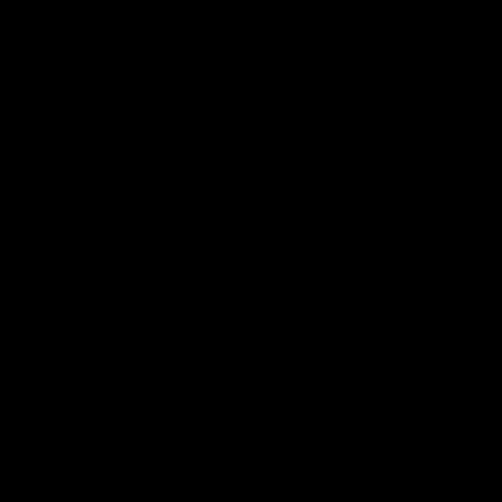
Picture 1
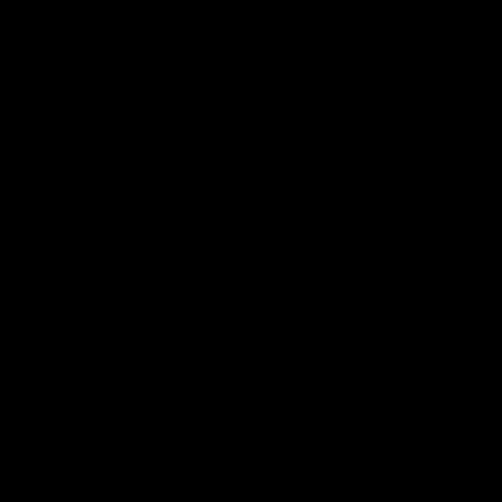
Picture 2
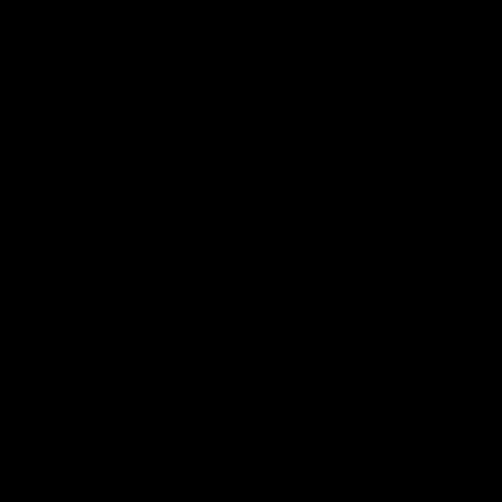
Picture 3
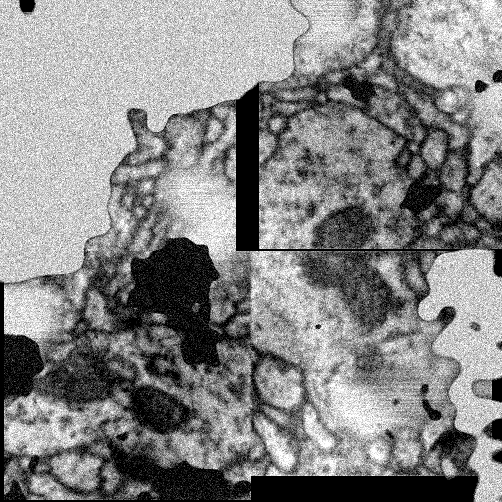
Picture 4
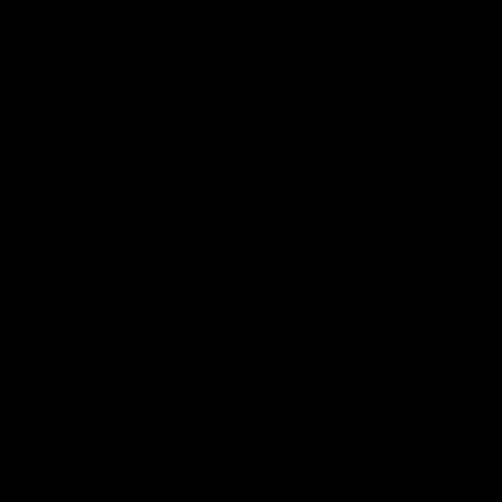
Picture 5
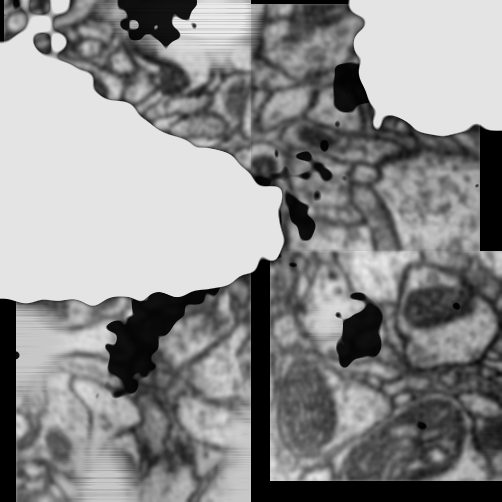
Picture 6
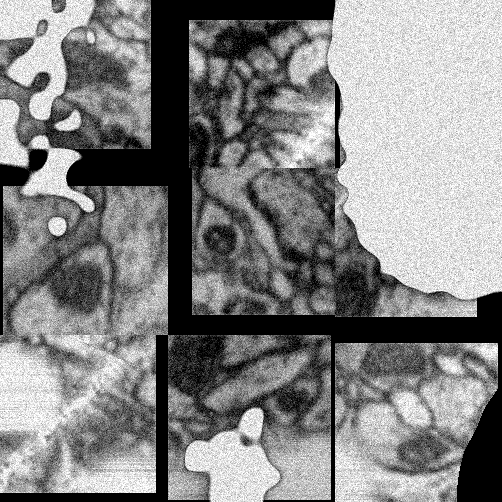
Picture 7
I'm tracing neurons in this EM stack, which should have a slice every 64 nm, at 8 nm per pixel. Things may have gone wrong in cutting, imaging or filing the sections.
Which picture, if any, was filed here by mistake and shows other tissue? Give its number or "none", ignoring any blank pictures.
4

